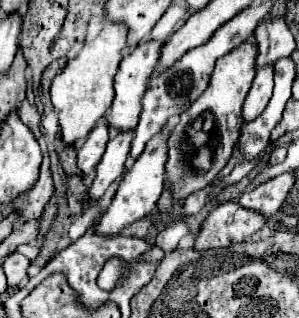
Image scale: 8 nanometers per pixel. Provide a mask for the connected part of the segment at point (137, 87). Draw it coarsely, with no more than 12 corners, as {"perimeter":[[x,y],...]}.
{"perimeter":[[144,39],[114,79],[110,127],[134,129],[164,41]]}

